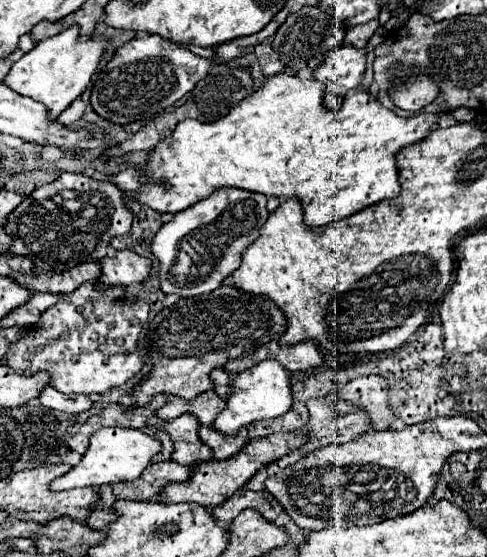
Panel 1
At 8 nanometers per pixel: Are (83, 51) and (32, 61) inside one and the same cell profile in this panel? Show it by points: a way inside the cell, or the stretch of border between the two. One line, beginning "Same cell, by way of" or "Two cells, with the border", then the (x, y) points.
Same cell, by way of (37, 59)

